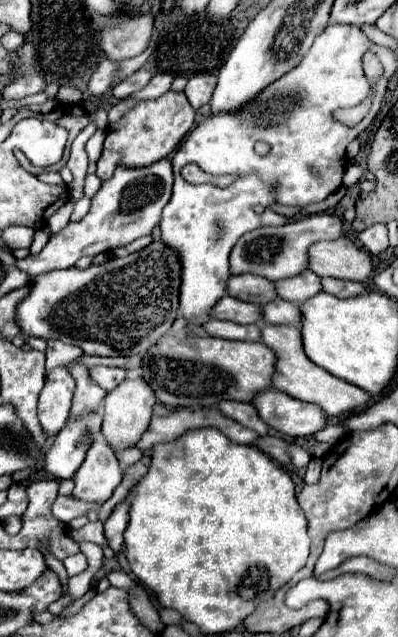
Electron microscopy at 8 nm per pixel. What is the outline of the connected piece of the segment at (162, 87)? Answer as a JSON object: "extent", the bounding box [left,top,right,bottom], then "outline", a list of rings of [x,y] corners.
{"extent":[133,73,175,99],"outline":[[[157,73],[157,75],[151,79],[151,83],[149,83],[143,91],[135,93],[133,97],[139,97],[139,99],[157,99],[157,97],[161,97],[163,93],[167,93],[167,91],[171,89],[173,79],[175,79],[173,75],[167,75],[167,73]]]}

